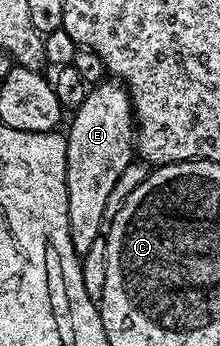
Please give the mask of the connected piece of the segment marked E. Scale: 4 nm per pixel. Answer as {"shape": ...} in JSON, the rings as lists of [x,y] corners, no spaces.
{"shape":[[[105,81],[95,84],[89,90],[86,101],[75,108],[72,124],[66,130],[68,141],[68,168],[66,169],[66,193],[68,194],[68,224],[70,225],[70,241],[74,245],[77,256],[83,257],[94,245],[94,239],[102,235],[106,219],[100,214],[108,207],[108,198],[117,194],[122,173],[134,162],[134,116],[132,100],[128,97],[128,89],[119,81]]]}

